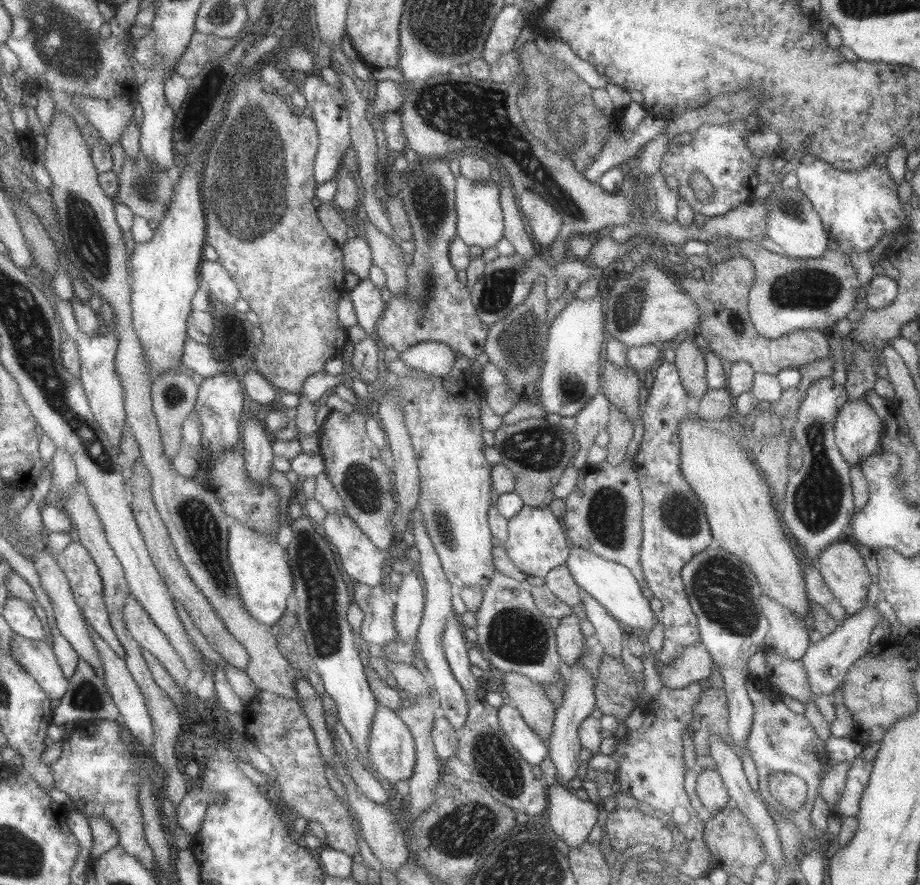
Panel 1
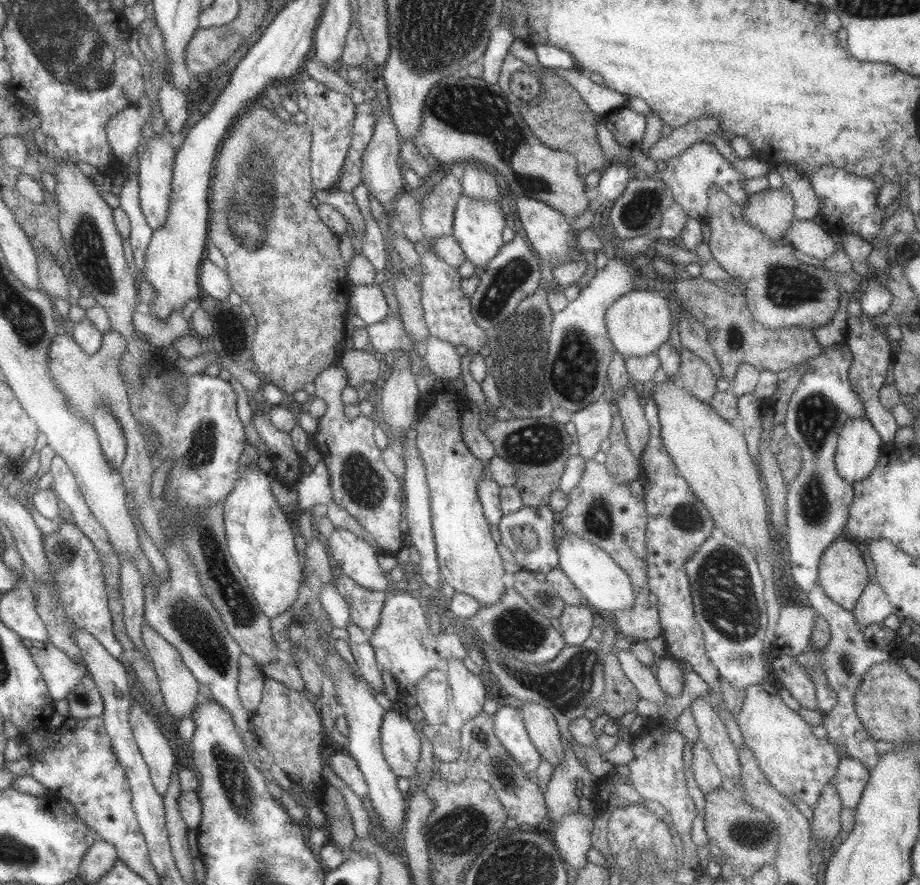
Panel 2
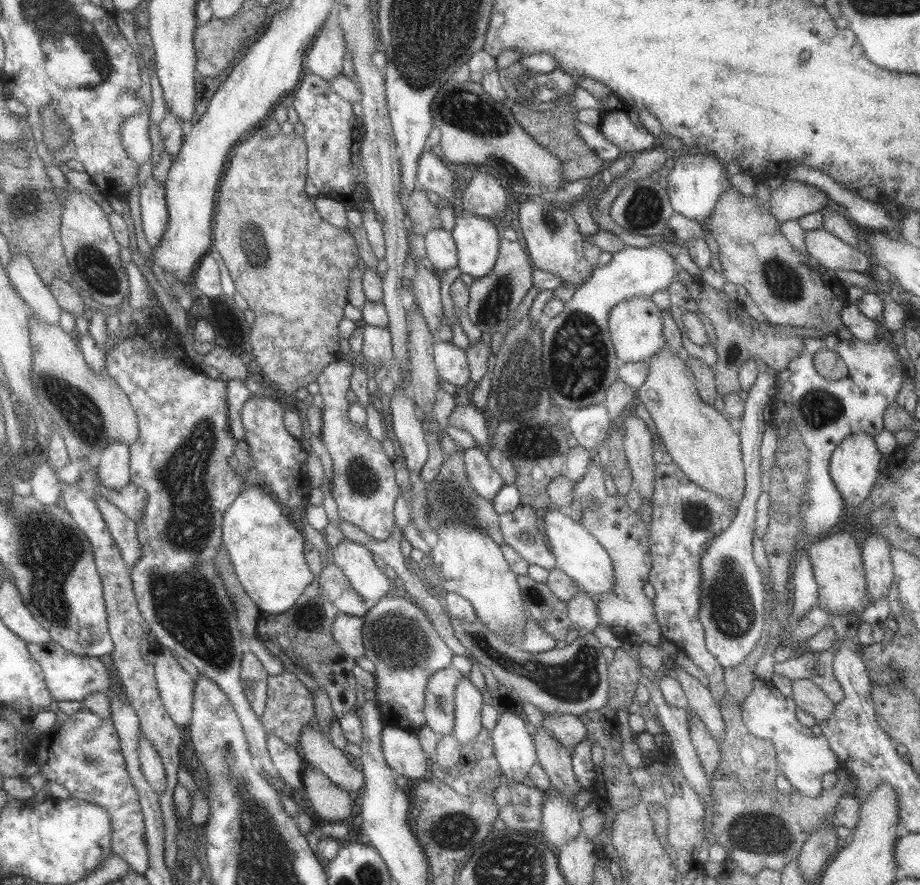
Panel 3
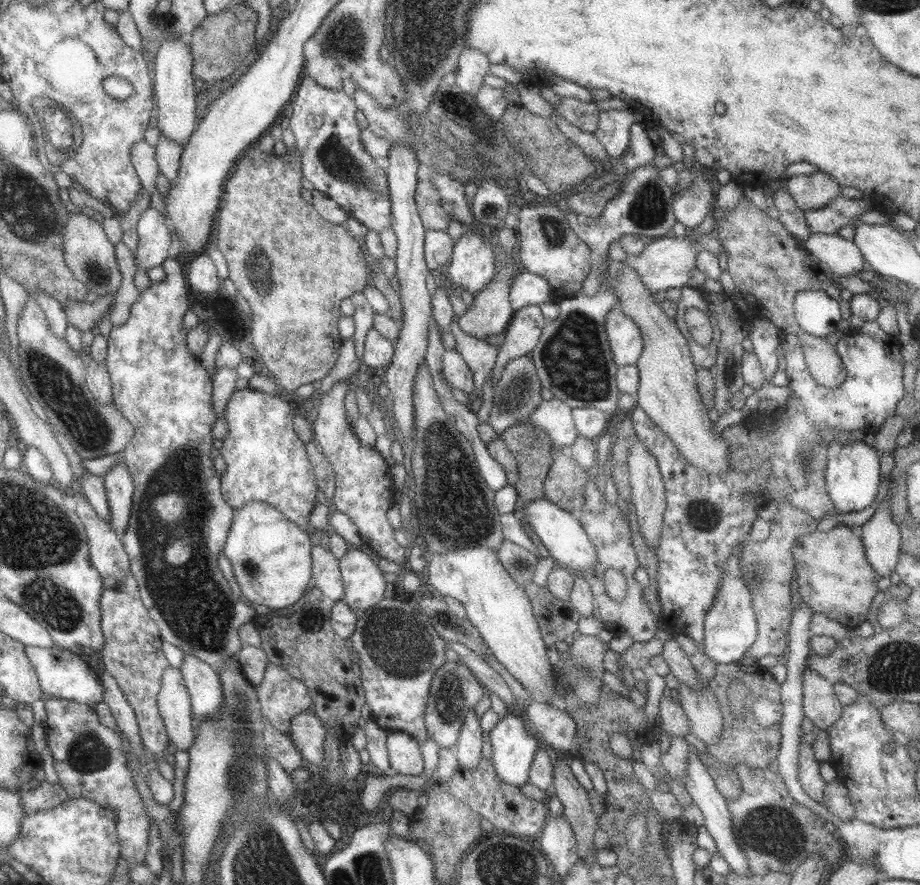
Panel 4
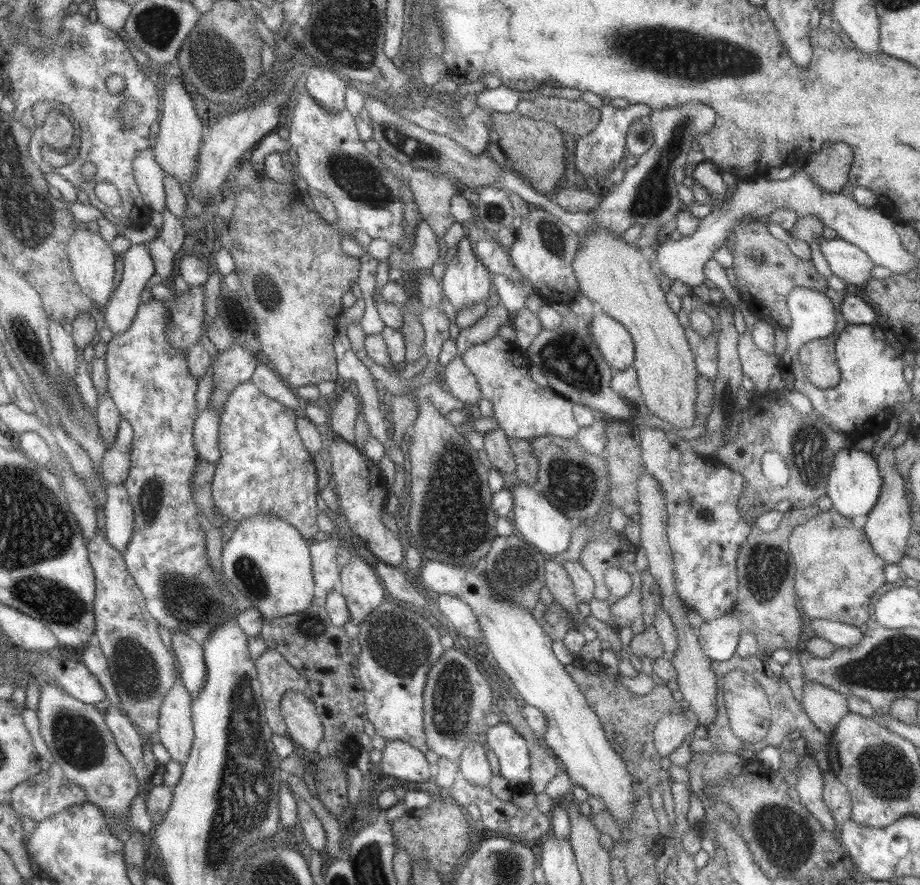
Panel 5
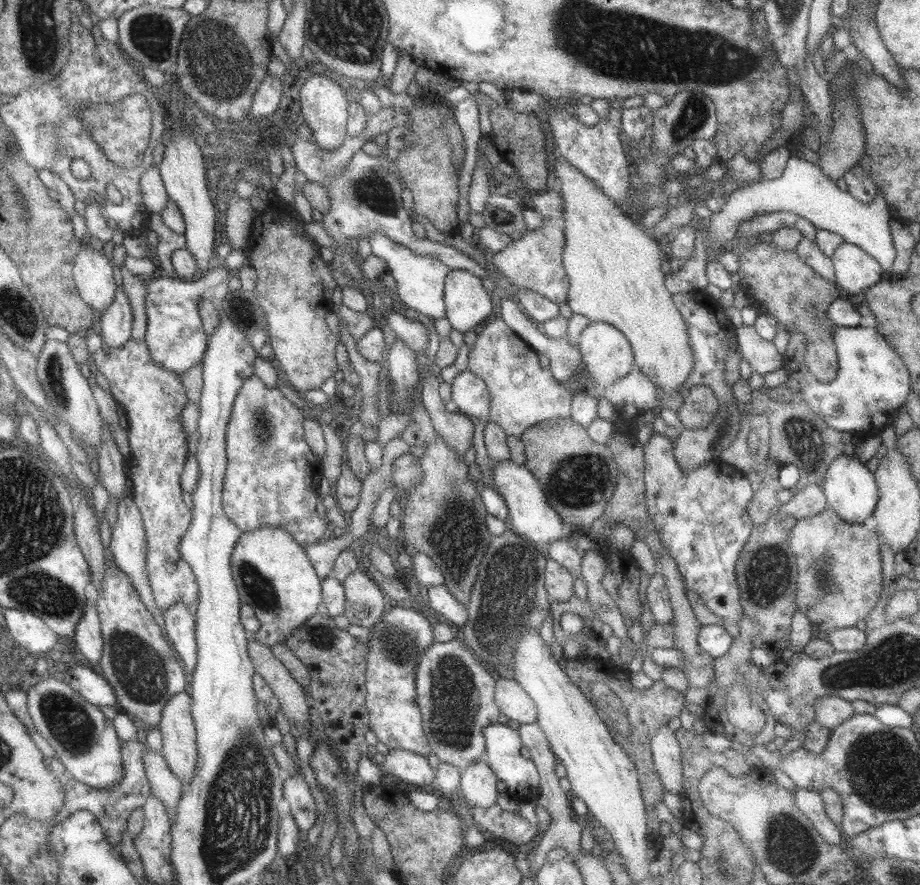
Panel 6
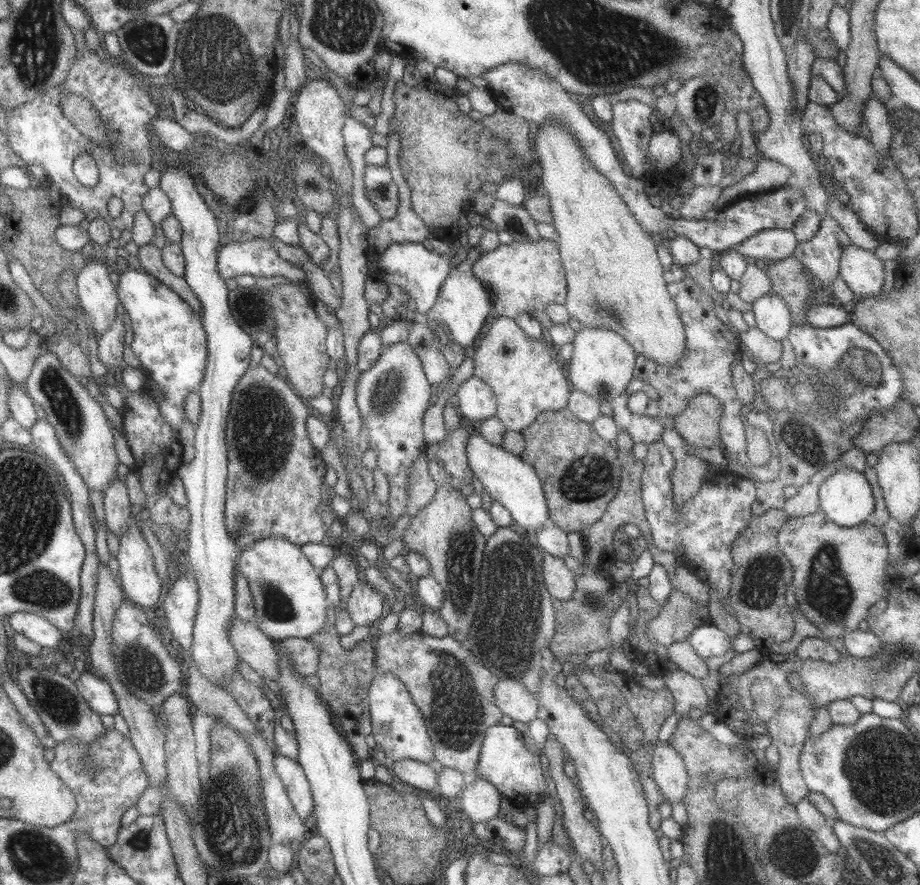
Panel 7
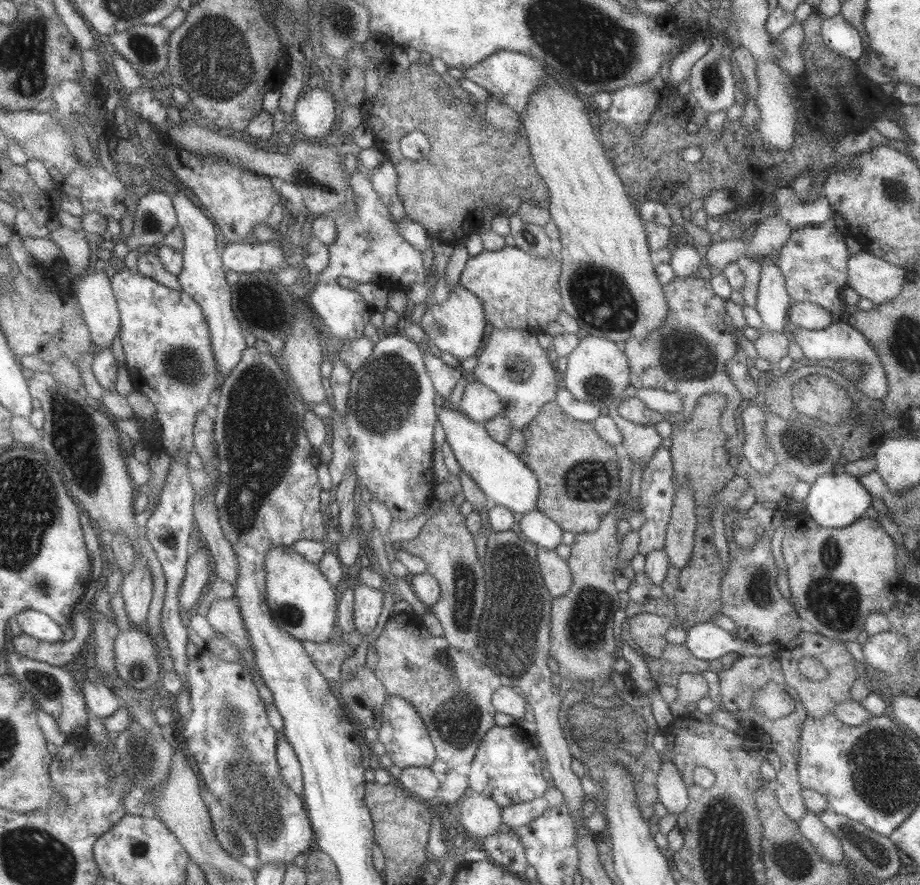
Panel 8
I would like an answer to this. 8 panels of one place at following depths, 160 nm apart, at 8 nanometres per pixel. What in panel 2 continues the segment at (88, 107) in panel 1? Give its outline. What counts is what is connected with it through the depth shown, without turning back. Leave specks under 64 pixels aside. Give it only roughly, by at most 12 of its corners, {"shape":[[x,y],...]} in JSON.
{"shape":[[125,108],[105,123],[116,161],[127,166],[142,146],[143,118]]}

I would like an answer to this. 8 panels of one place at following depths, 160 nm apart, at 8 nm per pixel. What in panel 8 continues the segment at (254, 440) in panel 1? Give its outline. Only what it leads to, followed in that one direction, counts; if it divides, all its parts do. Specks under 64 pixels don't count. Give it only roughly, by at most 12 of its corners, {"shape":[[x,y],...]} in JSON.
{"shape":[[291,546],[265,555],[263,594],[293,639],[329,641],[339,590]]}

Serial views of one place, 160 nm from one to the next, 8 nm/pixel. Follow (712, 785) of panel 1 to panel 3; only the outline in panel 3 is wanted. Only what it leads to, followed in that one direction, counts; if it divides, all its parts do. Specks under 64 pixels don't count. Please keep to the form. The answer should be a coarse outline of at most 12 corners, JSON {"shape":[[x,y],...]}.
{"shape":[[687,708],[688,732],[706,777],[720,759],[719,743],[711,738],[693,709]]}

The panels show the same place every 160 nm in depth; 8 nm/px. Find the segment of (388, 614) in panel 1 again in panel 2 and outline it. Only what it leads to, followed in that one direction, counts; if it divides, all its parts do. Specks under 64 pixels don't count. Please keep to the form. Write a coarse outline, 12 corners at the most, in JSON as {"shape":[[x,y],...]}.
{"shape":[[343,573],[335,590],[349,607],[349,619],[370,634],[379,626],[387,598],[357,585]]}

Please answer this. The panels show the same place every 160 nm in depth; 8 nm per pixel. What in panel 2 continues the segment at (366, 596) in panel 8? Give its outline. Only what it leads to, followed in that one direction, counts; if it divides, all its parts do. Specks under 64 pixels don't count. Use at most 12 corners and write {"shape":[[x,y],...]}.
{"shape":[[348,528],[324,543],[342,573],[376,592],[389,590],[378,553]]}

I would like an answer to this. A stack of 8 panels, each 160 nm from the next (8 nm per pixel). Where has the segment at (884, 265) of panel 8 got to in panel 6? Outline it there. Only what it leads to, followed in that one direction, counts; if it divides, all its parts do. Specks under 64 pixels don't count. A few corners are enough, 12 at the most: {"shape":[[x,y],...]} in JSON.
{"shape":[[843,242],[831,254],[834,282],[859,294],[884,277],[861,248]]}

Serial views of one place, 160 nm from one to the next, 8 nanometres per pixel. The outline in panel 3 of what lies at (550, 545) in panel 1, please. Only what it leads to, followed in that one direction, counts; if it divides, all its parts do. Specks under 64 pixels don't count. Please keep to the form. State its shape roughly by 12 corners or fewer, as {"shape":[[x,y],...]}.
{"shape":[[532,506],[498,514],[503,542],[528,564],[556,568]]}

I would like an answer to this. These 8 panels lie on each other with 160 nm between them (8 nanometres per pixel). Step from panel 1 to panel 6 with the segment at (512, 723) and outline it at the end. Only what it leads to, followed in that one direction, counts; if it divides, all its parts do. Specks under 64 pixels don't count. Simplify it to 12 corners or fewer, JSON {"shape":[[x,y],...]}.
{"shape":[[483,728],[487,766],[516,802],[531,802],[539,775],[518,732]]}

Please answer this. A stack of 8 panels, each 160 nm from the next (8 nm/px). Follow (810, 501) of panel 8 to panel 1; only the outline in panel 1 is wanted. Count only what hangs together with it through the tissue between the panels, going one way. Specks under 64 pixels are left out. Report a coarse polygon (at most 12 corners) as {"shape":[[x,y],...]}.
{"shape":[[863,399],[838,410],[834,441],[849,466],[881,444],[883,421]]}

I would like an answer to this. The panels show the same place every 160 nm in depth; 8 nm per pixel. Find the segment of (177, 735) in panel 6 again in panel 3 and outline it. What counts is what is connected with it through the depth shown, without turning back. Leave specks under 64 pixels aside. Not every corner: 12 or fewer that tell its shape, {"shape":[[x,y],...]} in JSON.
{"shape":[[161,644],[154,676],[163,708],[185,731],[194,680]]}

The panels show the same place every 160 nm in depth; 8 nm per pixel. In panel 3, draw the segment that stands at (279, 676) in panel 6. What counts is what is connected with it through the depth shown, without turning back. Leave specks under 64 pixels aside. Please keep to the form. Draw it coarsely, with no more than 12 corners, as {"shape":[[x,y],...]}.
{"shape":[[314,724],[297,746],[303,762],[353,796],[364,776]]}

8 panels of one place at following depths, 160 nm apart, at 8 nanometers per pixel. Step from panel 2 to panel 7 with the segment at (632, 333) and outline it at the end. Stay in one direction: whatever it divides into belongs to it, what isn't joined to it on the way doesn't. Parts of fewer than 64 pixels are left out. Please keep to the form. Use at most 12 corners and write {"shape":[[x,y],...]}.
{"shape":[[581,327],[564,365],[572,390],[610,403],[633,377],[622,336]]}

